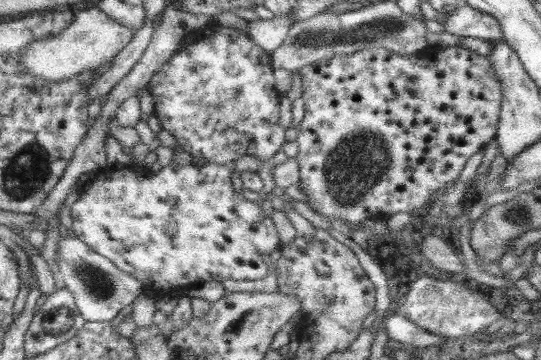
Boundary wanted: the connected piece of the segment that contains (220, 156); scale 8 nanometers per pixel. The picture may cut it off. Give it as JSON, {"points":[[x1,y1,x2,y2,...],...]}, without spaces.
{"points":[[210,22,205,28,190,32,176,53,162,66,162,69,152,77,151,82,147,85,154,101,154,113,160,118,163,129,166,129,179,143,179,147,191,154,194,161,203,160,204,164,219,164,228,168,234,167,236,161,244,155,253,155,261,162,272,161,276,153,282,151,283,143,287,141,287,129,280,125,280,99,278,93,274,91,275,67,273,66,273,57,267,49,253,40,244,30,238,28,223,27,220,24]]}

